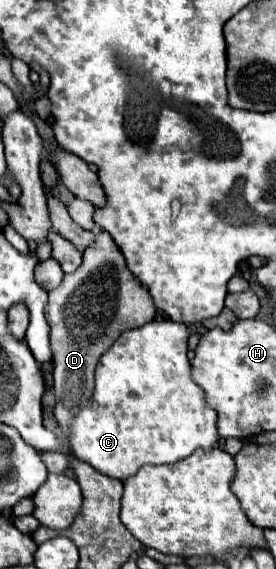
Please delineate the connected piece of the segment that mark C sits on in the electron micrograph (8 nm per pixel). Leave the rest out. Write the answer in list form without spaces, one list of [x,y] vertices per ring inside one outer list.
[[[153,320],[117,338],[97,364],[97,378],[89,404],[85,404],[69,424],[69,446],[77,460],[91,464],[105,476],[127,480],[137,474],[143,464],[173,464],[187,458],[197,448],[211,450],[217,444],[217,414],[205,404],[203,390],[191,380],[187,338],[189,328],[173,320]]]

